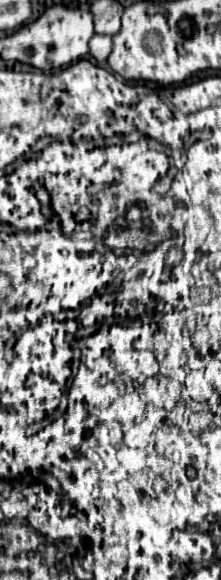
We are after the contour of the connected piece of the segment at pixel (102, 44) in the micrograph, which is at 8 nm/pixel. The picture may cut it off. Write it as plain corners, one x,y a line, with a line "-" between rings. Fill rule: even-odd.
94,34
89,41
89,54
95,60
107,60
107,56
111,54
112,37
103,34

